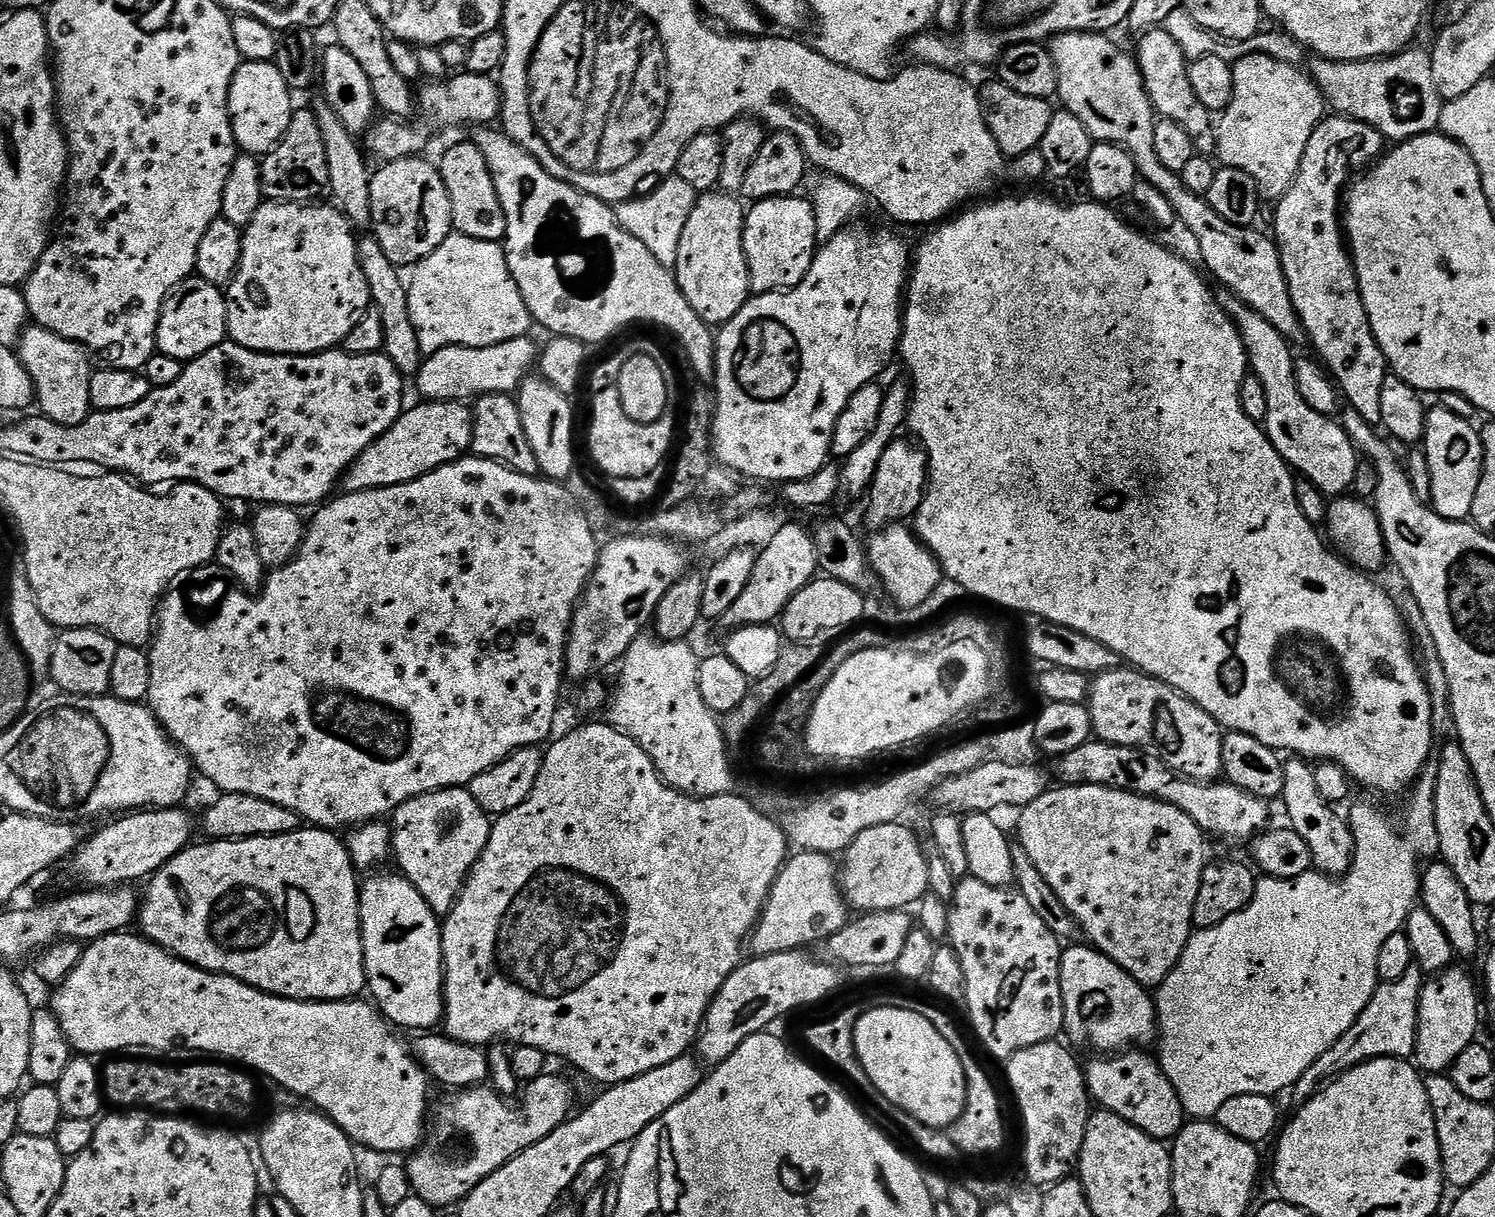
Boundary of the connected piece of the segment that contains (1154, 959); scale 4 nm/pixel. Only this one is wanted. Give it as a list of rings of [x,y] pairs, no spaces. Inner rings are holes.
[[[1070,784],[1053,787],[1046,794],[1042,794],[1042,798],[1024,807],[1019,816],[1019,847],[1024,848],[1026,854],[1030,854],[1030,862],[1034,862],[1034,866],[1038,866],[1038,871],[1042,873],[1042,878],[1050,882],[1050,890],[1058,894],[1062,906],[1066,906],[1068,913],[1076,919],[1079,931],[1088,935],[1087,943],[1102,954],[1109,956],[1118,966],[1122,966],[1126,974],[1133,976],[1145,988],[1149,990],[1159,988],[1162,981],[1174,970],[1186,942],[1192,937],[1194,931],[1192,927],[1194,898],[1198,898],[1198,886],[1202,882],[1202,870],[1206,863],[1206,857],[1204,857],[1206,833],[1196,825],[1194,818],[1178,810],[1178,806],[1167,804],[1165,800],[1155,800],[1153,796],[1139,796],[1133,792],[1126,792],[1123,788],[1107,788],[1097,784]]]

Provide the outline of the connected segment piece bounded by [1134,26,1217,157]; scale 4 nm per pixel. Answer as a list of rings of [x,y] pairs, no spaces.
[[[1164,26],[1148,29],[1139,37],[1140,45],[1134,49],[1146,94],[1156,109],[1157,117],[1178,122],[1178,126],[1182,126],[1182,130],[1190,134],[1199,155],[1215,157],[1217,125],[1214,123],[1213,113],[1208,112],[1202,102],[1198,102],[1198,94],[1194,94],[1194,86],[1190,86],[1189,57],[1184,57],[1183,46],[1167,32],[1168,30]]]

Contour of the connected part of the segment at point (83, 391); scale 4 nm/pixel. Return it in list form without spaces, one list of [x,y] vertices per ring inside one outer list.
[[[39,326],[25,328],[20,336],[18,355],[30,378],[36,383],[36,404],[43,415],[62,426],[78,426],[93,411],[90,402],[90,378],[94,371],[88,365],[89,353],[84,345],[62,338]]]

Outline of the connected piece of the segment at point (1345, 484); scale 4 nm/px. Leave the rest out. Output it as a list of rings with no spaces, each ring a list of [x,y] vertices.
[[[1231,294],[1225,297],[1222,303],[1244,340],[1251,375],[1262,378],[1262,386],[1266,386],[1268,417],[1264,419],[1263,427],[1267,431],[1268,440],[1288,463],[1288,467],[1318,486],[1325,497],[1339,498],[1345,495],[1355,482],[1358,453],[1345,434],[1343,423],[1331,416],[1318,414],[1318,410],[1310,410],[1310,406],[1306,406],[1306,398],[1298,394],[1296,360],[1292,356],[1293,345],[1288,339],[1274,326],[1270,326],[1262,314],[1247,308]]]

